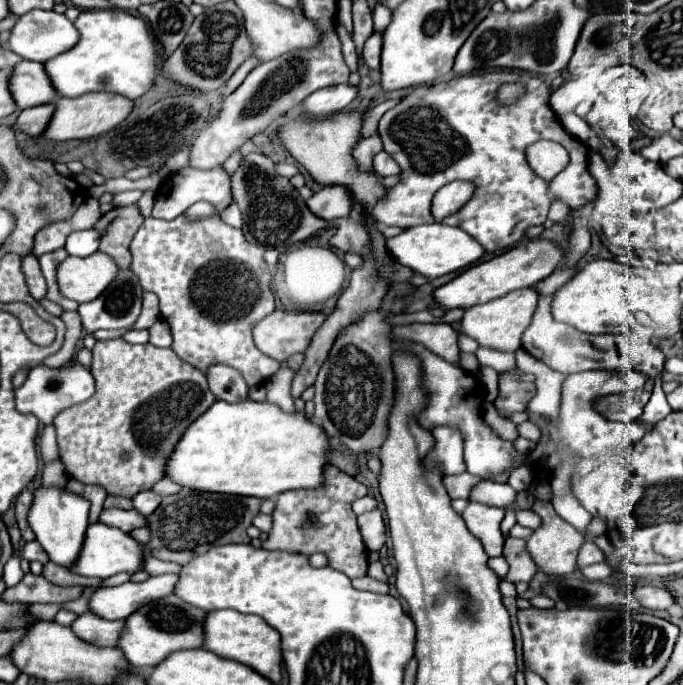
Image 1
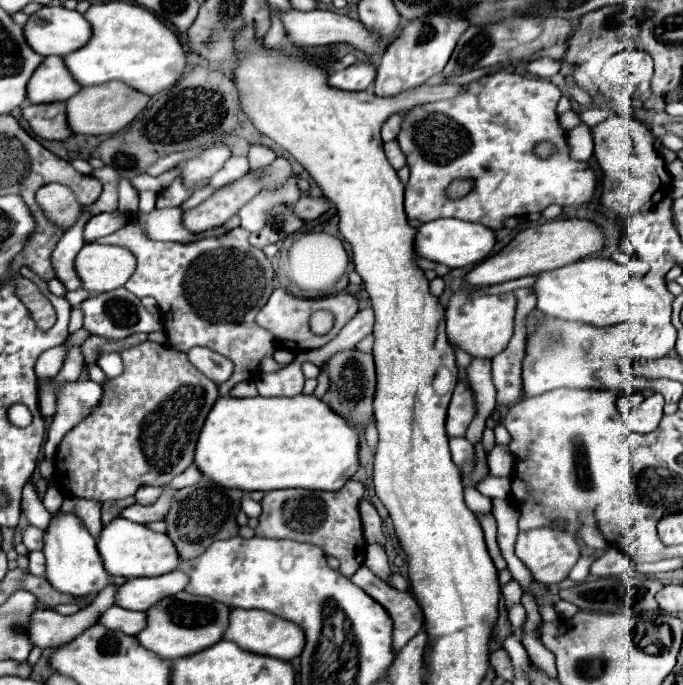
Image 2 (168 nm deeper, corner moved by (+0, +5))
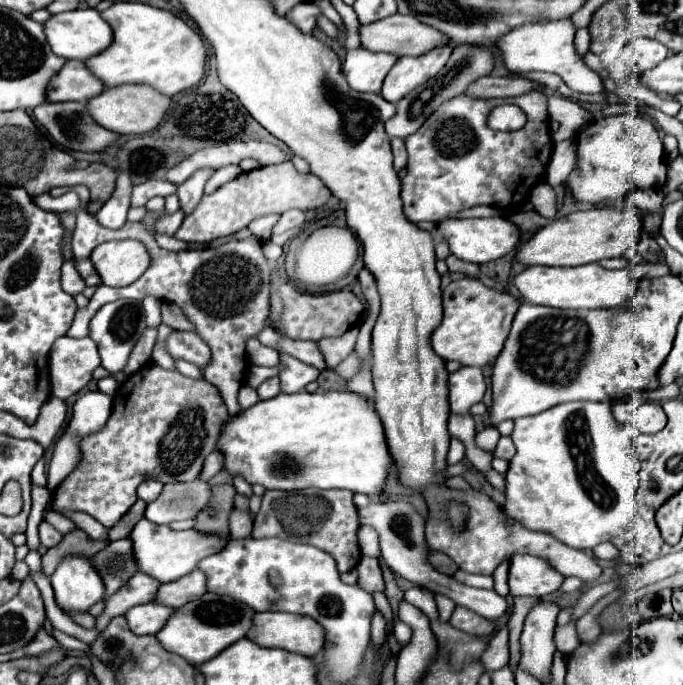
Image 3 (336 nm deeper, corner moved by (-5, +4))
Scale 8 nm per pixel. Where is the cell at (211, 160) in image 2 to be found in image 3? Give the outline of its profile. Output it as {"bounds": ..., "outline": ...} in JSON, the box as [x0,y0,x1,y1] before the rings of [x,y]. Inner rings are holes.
{"bounds":[177,169,211,217],"outline":[[[201,169],[197,171],[195,175],[191,175],[183,185],[177,187],[177,197],[179,197],[179,205],[181,205],[181,211],[185,213],[185,217],[189,213],[193,213],[193,209],[197,207],[197,203],[201,201],[203,197],[203,187],[207,183],[207,179],[211,177],[211,169]]]}

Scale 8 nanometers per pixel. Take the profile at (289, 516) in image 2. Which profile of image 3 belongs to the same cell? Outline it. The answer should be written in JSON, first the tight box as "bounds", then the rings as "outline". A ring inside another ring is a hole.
{"bounds":[251,489,361,573],"outline":[[[303,489],[303,491],[265,491],[261,501],[261,511],[255,517],[251,537],[279,537],[293,543],[307,543],[327,551],[339,567],[339,573],[351,571],[359,559],[361,551],[357,545],[357,509],[353,505],[353,493],[343,489]]]}

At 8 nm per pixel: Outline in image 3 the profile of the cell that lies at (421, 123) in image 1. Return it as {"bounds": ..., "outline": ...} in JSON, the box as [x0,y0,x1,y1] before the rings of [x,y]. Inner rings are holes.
{"bounds":[401,91,553,223],"outline":[[[533,91],[527,95],[511,97],[511,99],[477,99],[471,95],[459,95],[445,101],[413,135],[405,139],[409,163],[407,175],[401,179],[401,201],[403,213],[411,223],[419,221],[441,221],[443,217],[457,213],[461,209],[469,209],[475,205],[489,207],[517,207],[523,203],[527,193],[545,177],[547,163],[551,159],[553,143],[549,135],[549,113],[547,113],[547,95],[543,91]],[[501,103],[513,103],[521,107],[527,115],[527,123],[523,129],[513,133],[493,131],[487,125],[489,113]]]}

